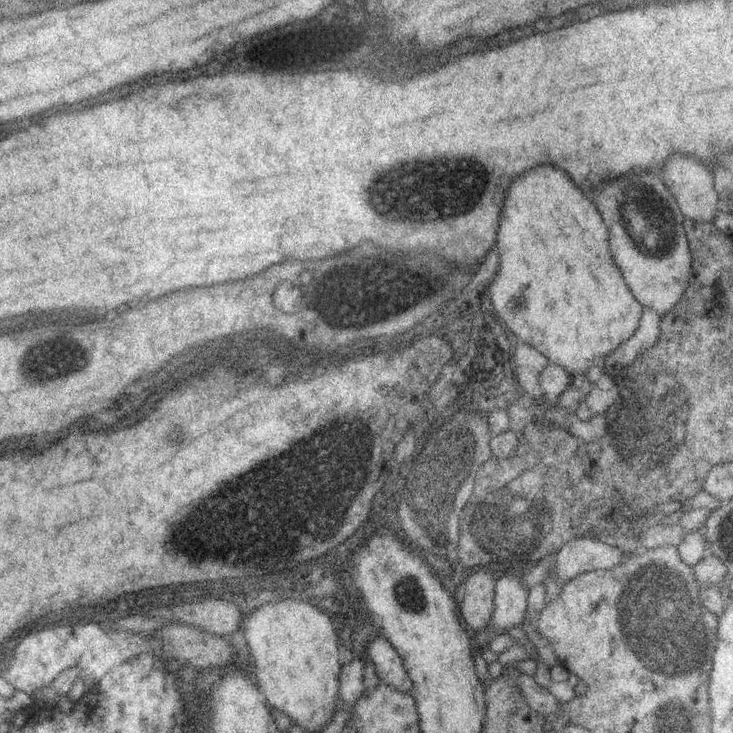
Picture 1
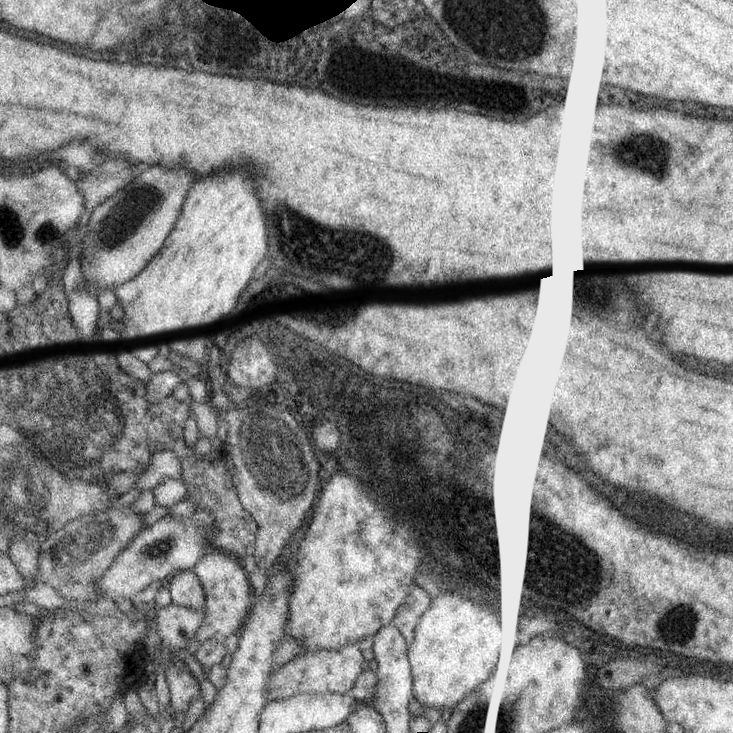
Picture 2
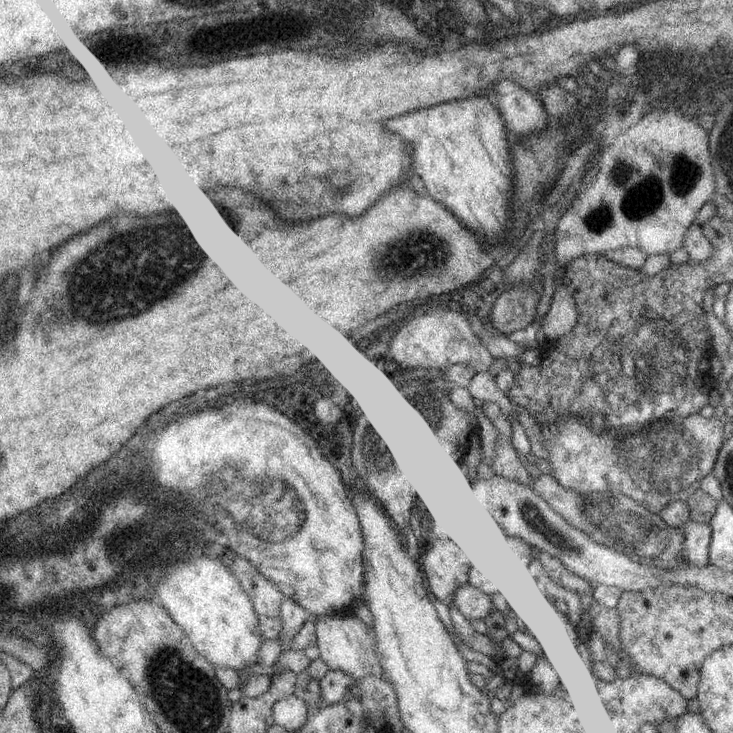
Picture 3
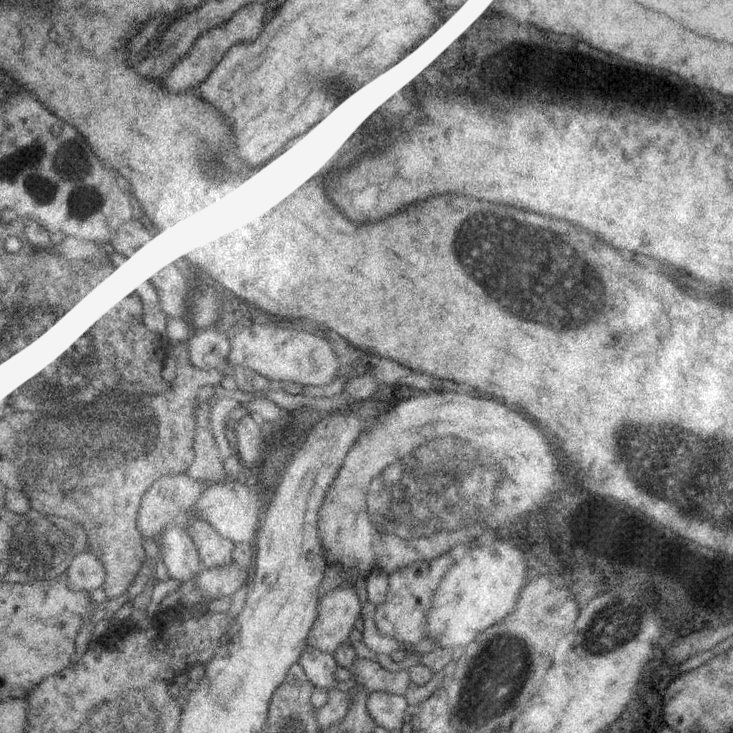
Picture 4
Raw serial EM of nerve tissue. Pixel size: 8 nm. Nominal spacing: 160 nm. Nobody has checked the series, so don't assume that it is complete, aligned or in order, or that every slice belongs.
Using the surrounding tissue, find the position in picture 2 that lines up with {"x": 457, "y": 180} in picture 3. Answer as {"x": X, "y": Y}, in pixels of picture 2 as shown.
{"x": 245, "y": 235}

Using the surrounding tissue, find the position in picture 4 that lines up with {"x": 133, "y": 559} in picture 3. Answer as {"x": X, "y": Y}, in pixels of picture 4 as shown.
{"x": 527, "y": 560}

